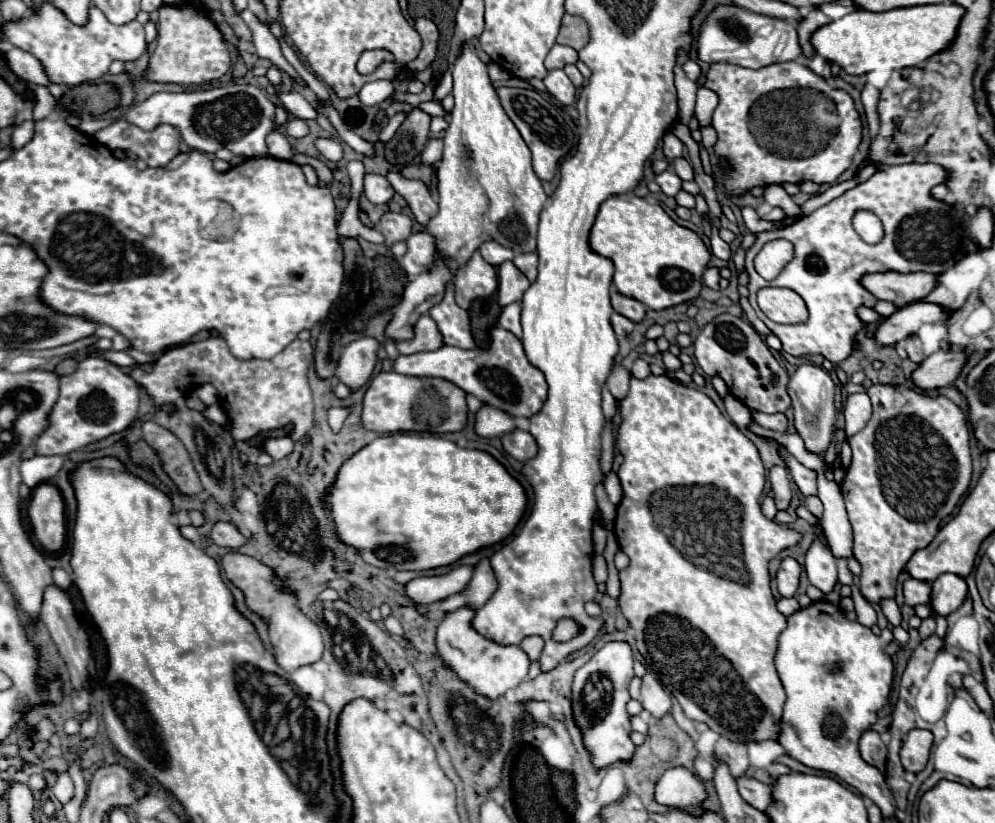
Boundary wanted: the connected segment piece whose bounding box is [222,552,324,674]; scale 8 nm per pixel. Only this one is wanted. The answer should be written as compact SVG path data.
M228 552L222 558L222 568L226 572L226 578L236 588L242 590L246 606L266 622L268 634L270 634L270 644L274 648L274 658L282 670L292 674L296 668L314 664L322 658L324 644L322 644L320 628L298 608L296 594L286 588L286 582L278 574L274 574L274 570L270 566L262 564L260 560L256 560L252 556Z

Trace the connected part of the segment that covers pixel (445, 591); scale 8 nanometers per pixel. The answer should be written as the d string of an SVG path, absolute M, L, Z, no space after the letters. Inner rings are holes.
M460 566L460 568L452 568L448 574L442 576L414 578L408 588L410 598L414 598L414 602L418 604L432 604L444 600L452 594L462 592L462 588L466 588L466 584L470 582L470 576L472 576L472 568Z

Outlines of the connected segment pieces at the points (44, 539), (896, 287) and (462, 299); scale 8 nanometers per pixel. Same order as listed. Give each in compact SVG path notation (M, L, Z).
M40 484L36 486L30 500L30 522L38 542L56 552L64 544L64 500L56 486Z
M884 272L884 274L868 274L862 278L862 286L868 288L878 300L892 302L900 308L910 306L922 298L926 298L938 284L938 276L912 272Z
M474 252L472 260L458 268L456 280L456 303L469 309L474 300L490 296L498 288L498 276L494 276L494 266L482 260L480 252Z

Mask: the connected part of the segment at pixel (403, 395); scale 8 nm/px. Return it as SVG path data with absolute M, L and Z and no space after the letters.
M380 372L376 374L364 394L364 412L362 424L368 430L386 434L386 432L434 432L448 434L460 432L468 424L466 392L450 380L434 376L406 376Z

